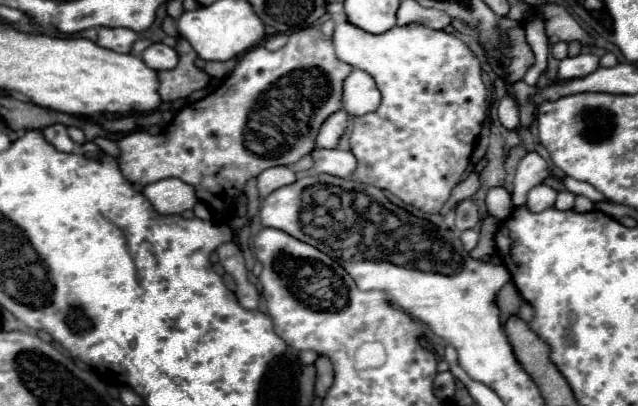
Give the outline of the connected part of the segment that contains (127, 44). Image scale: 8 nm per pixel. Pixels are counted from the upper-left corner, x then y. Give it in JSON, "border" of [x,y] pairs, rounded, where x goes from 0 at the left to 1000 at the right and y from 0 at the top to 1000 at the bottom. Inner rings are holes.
{"border":[[[158,69],[152,108],[161,118],[171,118],[177,128],[202,133],[212,99],[215,99],[215,79],[208,79],[202,69]]]}

